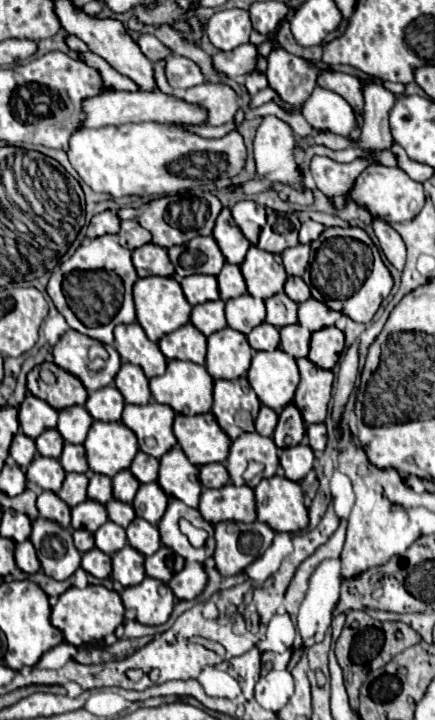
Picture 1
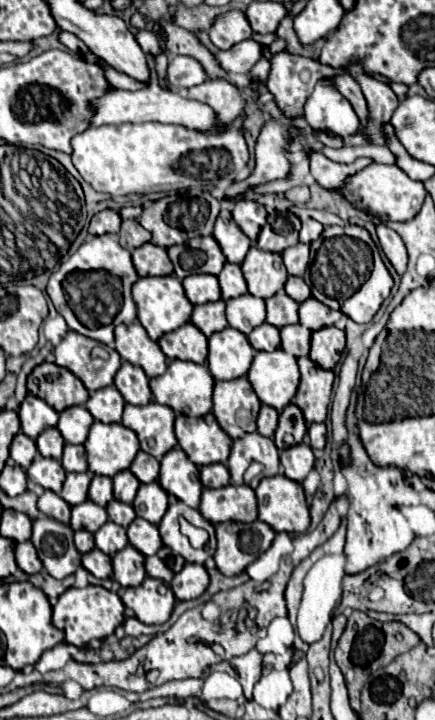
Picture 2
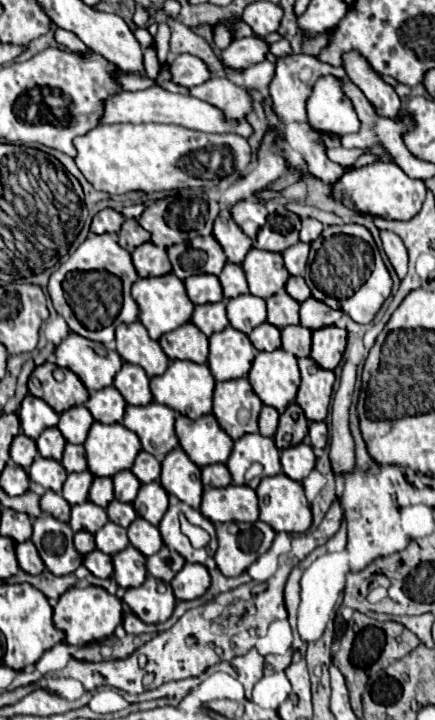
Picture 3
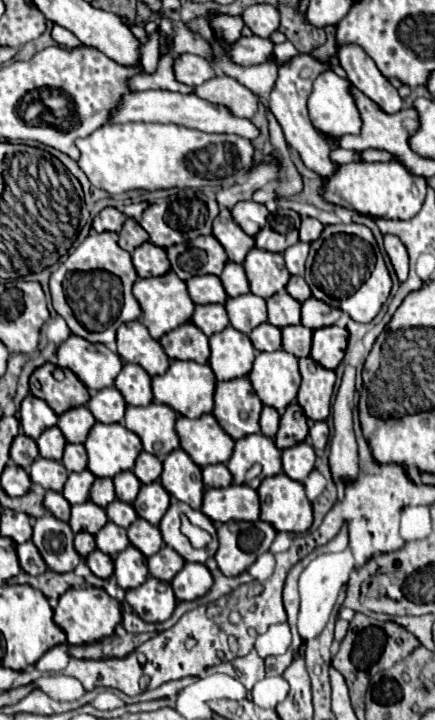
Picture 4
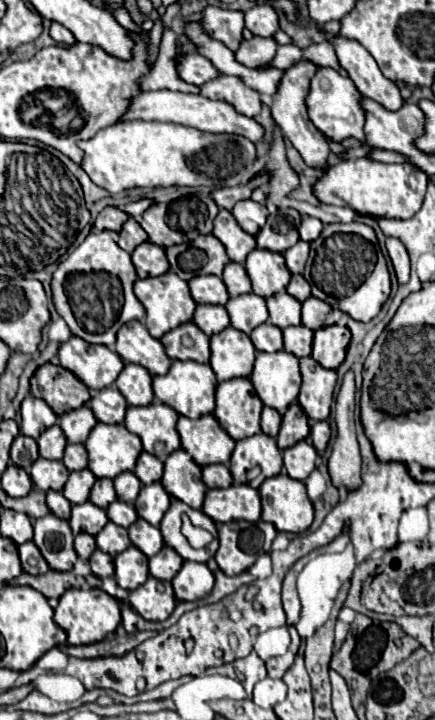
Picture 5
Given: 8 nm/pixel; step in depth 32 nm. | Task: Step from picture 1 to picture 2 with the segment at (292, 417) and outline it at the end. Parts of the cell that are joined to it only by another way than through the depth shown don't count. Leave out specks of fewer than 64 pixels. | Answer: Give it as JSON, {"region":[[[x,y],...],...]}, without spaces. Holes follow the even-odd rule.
{"region":[[[288,404],[284,408],[284,412],[280,414],[278,428],[276,428],[276,434],[274,434],[274,442],[276,442],[278,450],[300,444],[302,438],[306,436],[306,430],[308,430],[308,424],[306,424],[300,408],[296,404]]]}

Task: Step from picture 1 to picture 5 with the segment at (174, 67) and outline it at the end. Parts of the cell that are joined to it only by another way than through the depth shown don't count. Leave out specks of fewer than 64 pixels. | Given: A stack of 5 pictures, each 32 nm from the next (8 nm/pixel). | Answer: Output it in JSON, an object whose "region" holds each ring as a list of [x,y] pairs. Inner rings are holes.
{"region":[[[186,52],[178,58],[176,70],[184,82],[196,84],[196,86],[202,86],[208,80],[216,80],[216,76],[220,76],[216,66],[208,58],[200,56],[200,54],[192,54],[192,52],[190,54]]]}

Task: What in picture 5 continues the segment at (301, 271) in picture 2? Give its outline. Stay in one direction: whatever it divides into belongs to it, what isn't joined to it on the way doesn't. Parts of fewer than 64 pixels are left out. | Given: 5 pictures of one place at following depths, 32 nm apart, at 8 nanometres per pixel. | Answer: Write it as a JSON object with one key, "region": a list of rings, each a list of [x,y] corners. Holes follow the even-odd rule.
{"region":[[[296,242],[292,248],[288,248],[284,252],[284,258],[286,258],[286,266],[292,275],[302,275],[306,266],[306,262],[309,257],[310,246],[308,242]]]}

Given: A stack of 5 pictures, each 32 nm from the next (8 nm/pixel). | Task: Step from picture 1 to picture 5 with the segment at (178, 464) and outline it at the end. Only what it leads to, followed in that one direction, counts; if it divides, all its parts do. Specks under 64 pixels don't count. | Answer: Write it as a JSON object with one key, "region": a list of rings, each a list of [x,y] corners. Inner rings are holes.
{"region":[[[182,448],[172,452],[168,460],[164,462],[164,476],[162,476],[162,486],[166,492],[190,508],[200,510],[204,496],[206,496],[206,484],[202,482],[202,470],[200,466],[184,452]]]}

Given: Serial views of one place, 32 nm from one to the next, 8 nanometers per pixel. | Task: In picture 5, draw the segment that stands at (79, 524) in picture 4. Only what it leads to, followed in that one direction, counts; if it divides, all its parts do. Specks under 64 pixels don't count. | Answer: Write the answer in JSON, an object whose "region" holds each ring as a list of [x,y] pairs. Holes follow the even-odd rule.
{"region":[[[90,500],[80,504],[80,506],[72,506],[72,516],[70,516],[70,528],[74,534],[80,532],[88,532],[90,536],[96,536],[108,522],[108,516],[102,508],[96,508]]]}

